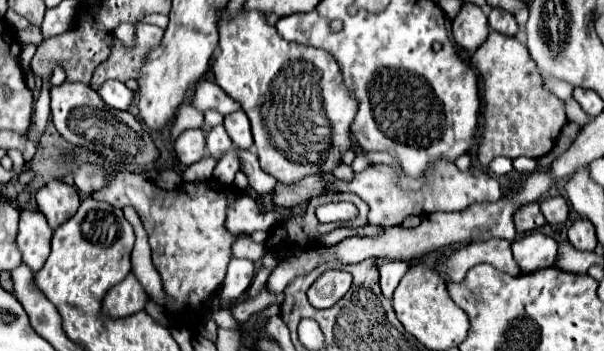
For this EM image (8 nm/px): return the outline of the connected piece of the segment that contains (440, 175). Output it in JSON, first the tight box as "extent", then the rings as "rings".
{"extent":[322,161,504,227],"rings":[[[440,161],[434,167],[428,187],[420,189],[418,193],[406,193],[402,189],[396,189],[394,177],[392,177],[392,167],[386,164],[368,165],[362,173],[356,173],[352,181],[342,181],[332,175],[322,175],[322,177],[328,183],[328,189],[332,193],[352,191],[352,193],[360,195],[370,207],[368,225],[380,225],[380,227],[402,225],[406,215],[430,215],[436,211],[460,211],[472,203],[486,203],[486,201],[492,203],[492,201],[498,201],[504,193],[504,187],[492,175],[480,171],[478,167],[472,167],[470,171],[458,171],[458,167],[448,161]]]}

